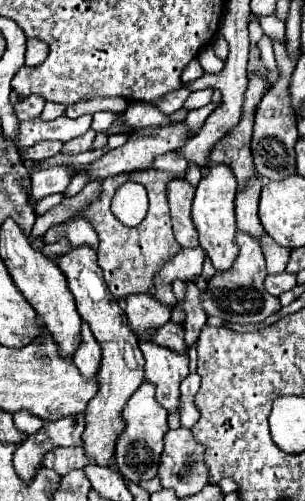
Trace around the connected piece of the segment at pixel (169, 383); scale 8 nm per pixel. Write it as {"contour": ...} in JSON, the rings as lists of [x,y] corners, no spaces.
{"contour":[[[140,341],[140,351],[146,359],[146,381],[152,381],[156,387],[156,399],[168,409],[168,411],[176,411],[178,407],[178,399],[180,399],[180,381],[188,375],[188,351],[178,353],[174,349],[156,345],[154,341]]]}

